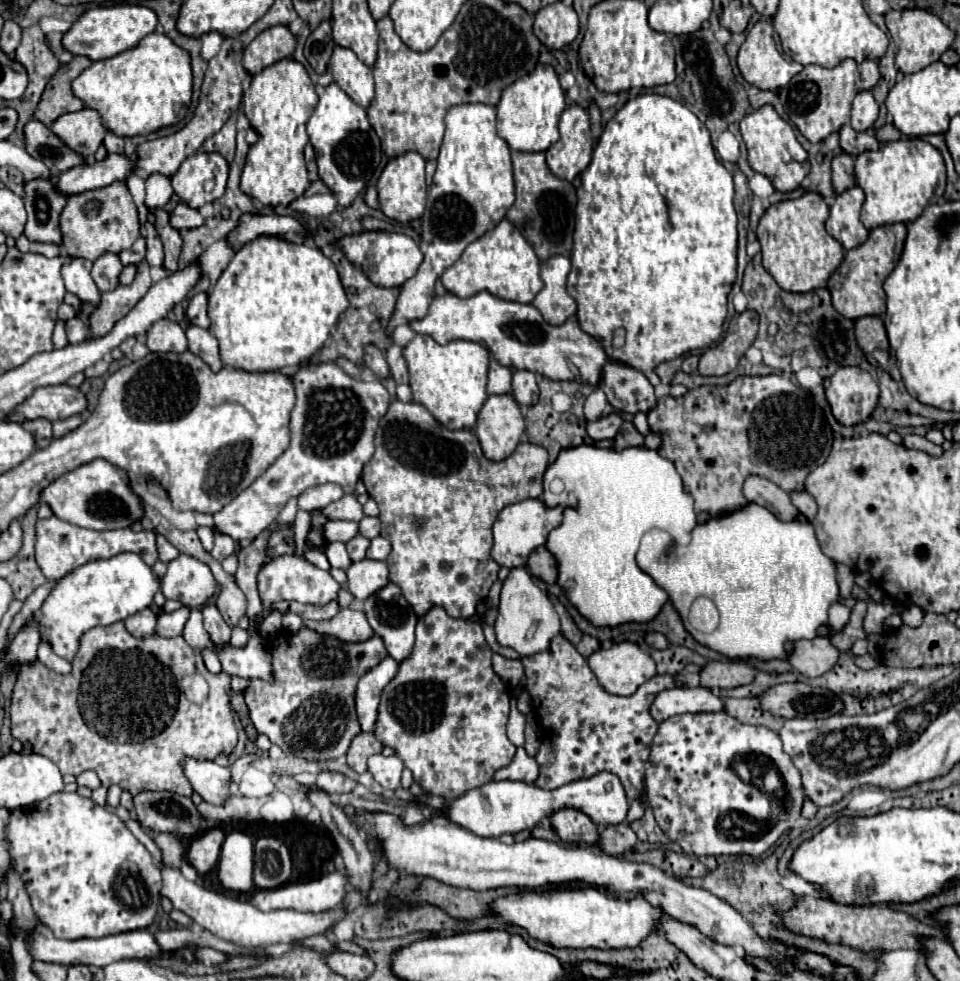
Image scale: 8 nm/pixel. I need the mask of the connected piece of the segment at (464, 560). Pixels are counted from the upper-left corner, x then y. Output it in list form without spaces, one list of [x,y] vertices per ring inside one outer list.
[[[398,399],[390,403],[386,415],[380,419],[374,443],[376,453],[364,465],[362,481],[368,495],[380,507],[380,535],[392,545],[386,559],[390,581],[402,589],[402,595],[416,615],[424,615],[428,609],[438,605],[444,607],[450,617],[470,619],[476,613],[476,605],[486,599],[500,571],[500,565],[490,557],[492,525],[506,505],[542,495],[548,453],[544,447],[536,447],[534,443],[520,443],[510,457],[490,461],[484,457],[472,431],[450,431],[442,427],[424,405],[402,403]]]

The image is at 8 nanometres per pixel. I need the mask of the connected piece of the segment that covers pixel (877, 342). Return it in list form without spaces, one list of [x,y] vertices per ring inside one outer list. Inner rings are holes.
[[[880,317],[856,319],[856,341],[860,343],[860,349],[864,351],[868,361],[872,365],[876,365],[876,361],[872,357],[872,351],[876,351],[876,349],[888,351],[888,339],[886,339],[882,319]]]

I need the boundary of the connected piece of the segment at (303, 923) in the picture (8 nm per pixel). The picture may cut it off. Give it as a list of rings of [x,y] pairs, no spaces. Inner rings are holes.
[[[164,865],[164,867],[160,867],[160,871],[162,871],[162,891],[160,891],[160,895],[168,897],[174,905],[174,909],[192,917],[192,921],[196,925],[214,933],[216,937],[232,941],[232,943],[242,945],[246,949],[268,947],[268,945],[274,945],[274,943],[292,943],[292,941],[300,941],[300,939],[306,939],[306,937],[312,937],[312,935],[322,935],[336,921],[346,917],[344,907],[336,907],[336,909],[328,909],[328,911],[320,911],[320,913],[304,913],[304,911],[294,911],[294,909],[258,911],[248,901],[232,899],[228,895],[208,891],[208,889],[188,881],[180,873],[180,869],[176,869],[176,867]]]

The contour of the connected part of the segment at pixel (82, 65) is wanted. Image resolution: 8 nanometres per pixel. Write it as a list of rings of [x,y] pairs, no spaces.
[[[74,57],[68,65],[62,65],[52,75],[52,79],[48,81],[48,85],[40,97],[40,103],[34,111],[34,117],[40,123],[50,127],[60,115],[84,109],[84,103],[72,95],[70,83],[90,65],[92,65],[92,61],[88,57]]]

